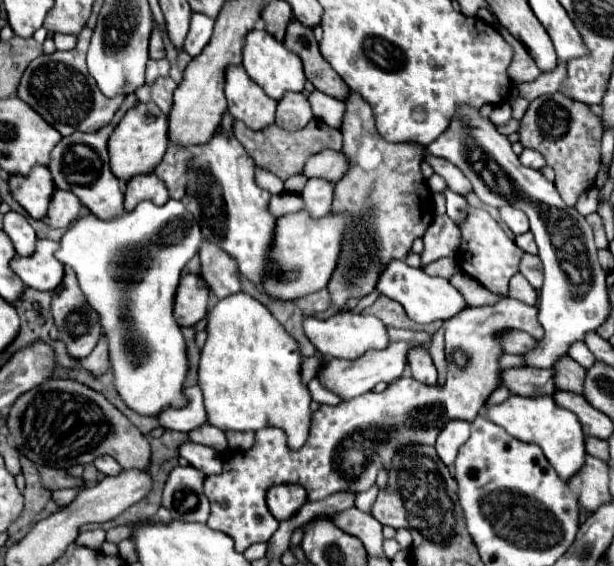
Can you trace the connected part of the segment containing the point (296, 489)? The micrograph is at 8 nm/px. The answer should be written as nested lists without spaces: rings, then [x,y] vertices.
[[[280,484],[266,490],[266,506],[276,520],[286,520],[296,514],[302,504],[306,504],[308,496],[300,484]]]

